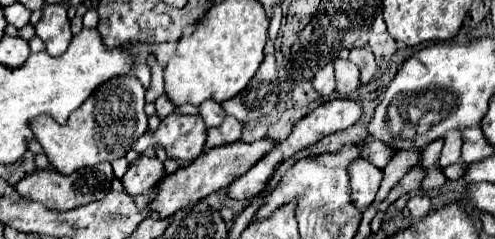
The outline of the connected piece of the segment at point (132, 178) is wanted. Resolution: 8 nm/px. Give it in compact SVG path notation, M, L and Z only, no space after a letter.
M137 156L135 162L131 162L129 170L121 178L123 188L129 196L145 194L147 190L153 190L163 176L163 162L159 158L147 158L147 156Z

